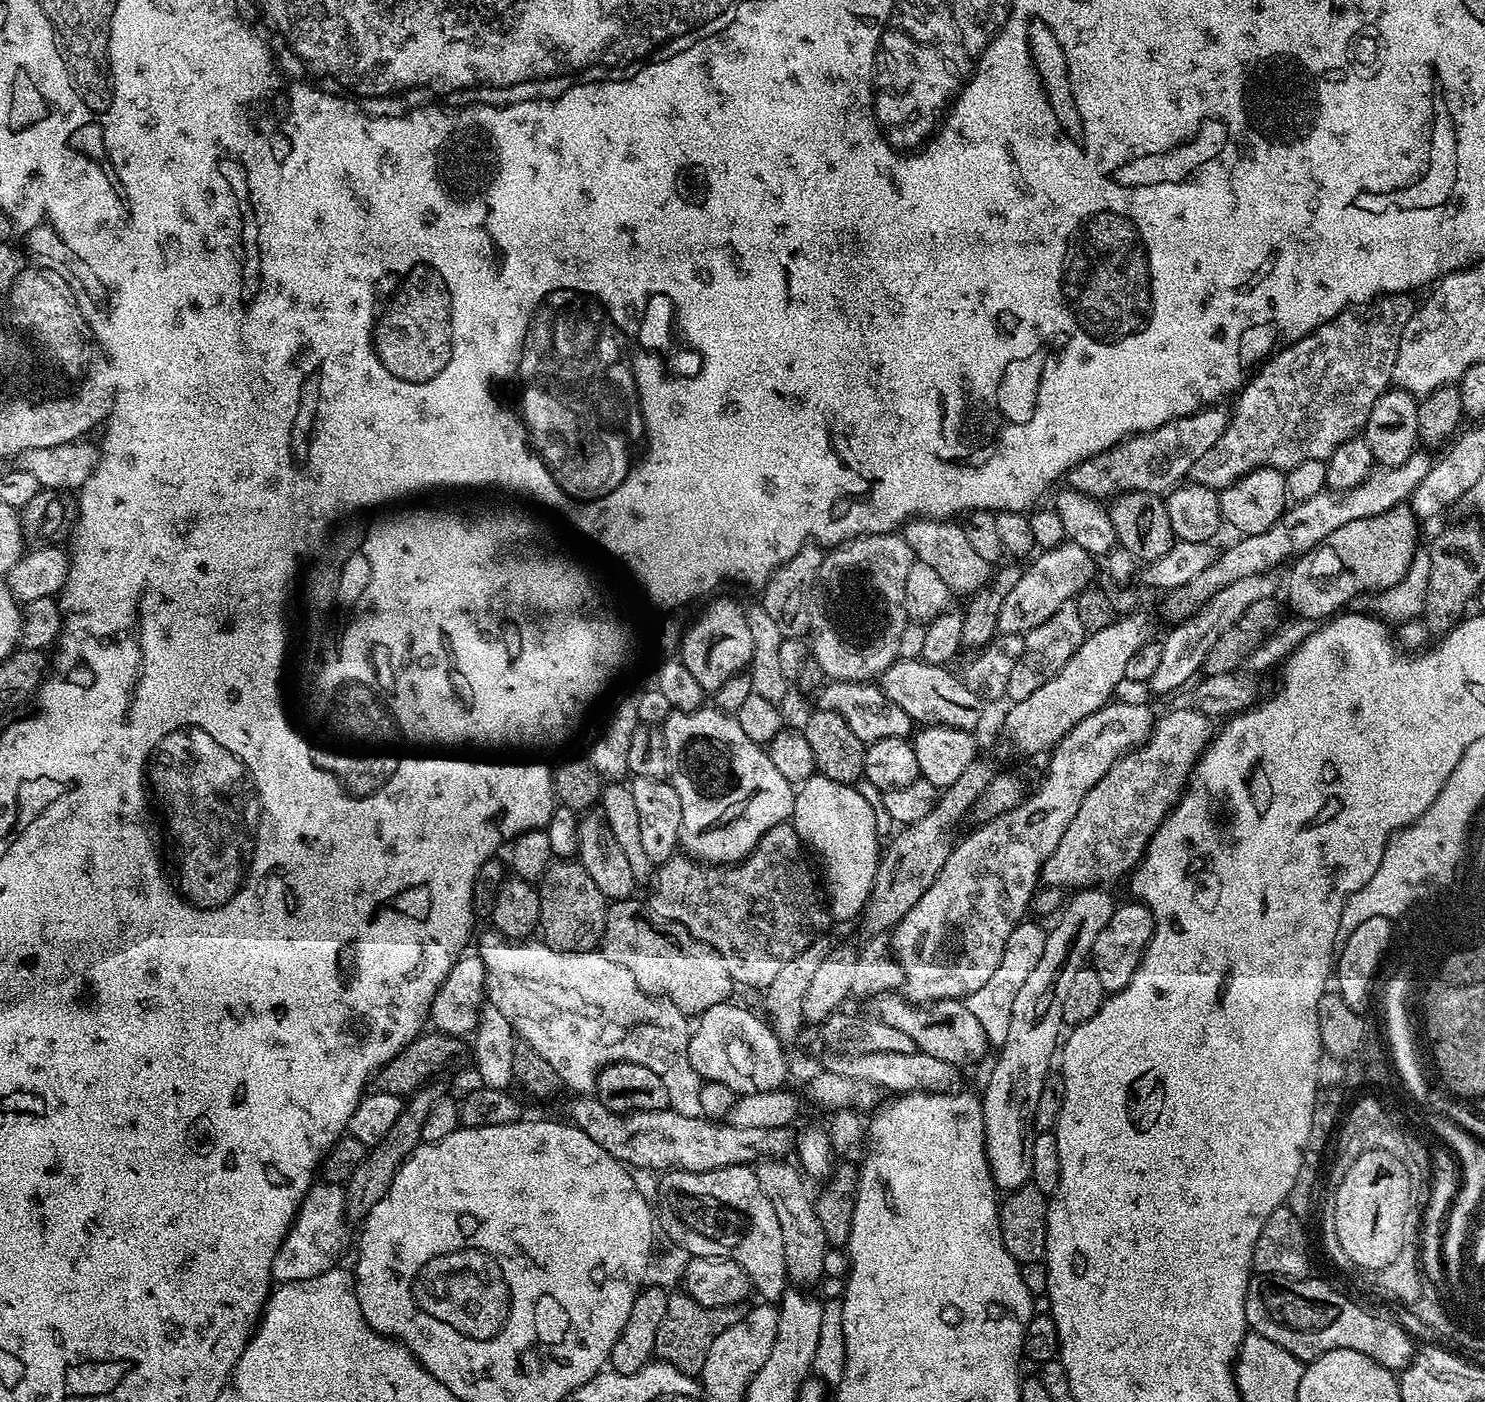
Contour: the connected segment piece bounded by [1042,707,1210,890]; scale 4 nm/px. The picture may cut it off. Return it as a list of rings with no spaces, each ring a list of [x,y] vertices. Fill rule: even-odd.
[[[1176,708],[1161,715],[1151,738],[1114,762],[1082,798],[1082,806],[1078,806],[1074,822],[1066,826],[1058,850],[1044,863],[1045,885],[1061,890],[1111,886],[1124,875],[1125,879],[1144,859],[1150,838],[1176,807],[1198,757],[1210,743],[1209,717],[1192,708]]]

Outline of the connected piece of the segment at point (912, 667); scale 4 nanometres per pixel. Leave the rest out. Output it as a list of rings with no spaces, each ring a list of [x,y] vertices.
[[[896,659],[878,677],[878,686],[917,725],[940,725],[954,730],[975,733],[984,716],[985,701],[974,690],[966,690],[963,679],[943,664],[927,664],[925,660]]]

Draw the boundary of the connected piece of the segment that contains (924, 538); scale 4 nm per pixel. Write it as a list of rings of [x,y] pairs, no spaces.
[[[913,518],[903,525],[902,535],[905,542],[909,544],[910,550],[913,551],[915,559],[926,562],[926,566],[938,570],[942,582],[946,582],[946,586],[952,593],[965,592],[965,594],[971,594],[987,585],[994,575],[994,568],[993,565],[988,565],[987,558],[972,545],[971,538],[967,536],[969,533],[960,524],[958,526],[956,523],[955,519],[929,520],[927,518]]]

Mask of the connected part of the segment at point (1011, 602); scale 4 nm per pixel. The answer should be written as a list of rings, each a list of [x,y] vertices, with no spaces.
[[[1061,542],[1049,547],[1029,568],[1021,571],[1018,582],[1004,596],[1002,610],[998,610],[999,635],[1023,634],[1034,630],[1034,626],[1042,626],[1050,614],[1054,614],[1063,604],[1076,600],[1084,589],[1093,583],[1092,562],[1094,556],[1080,546],[1071,542]]]

